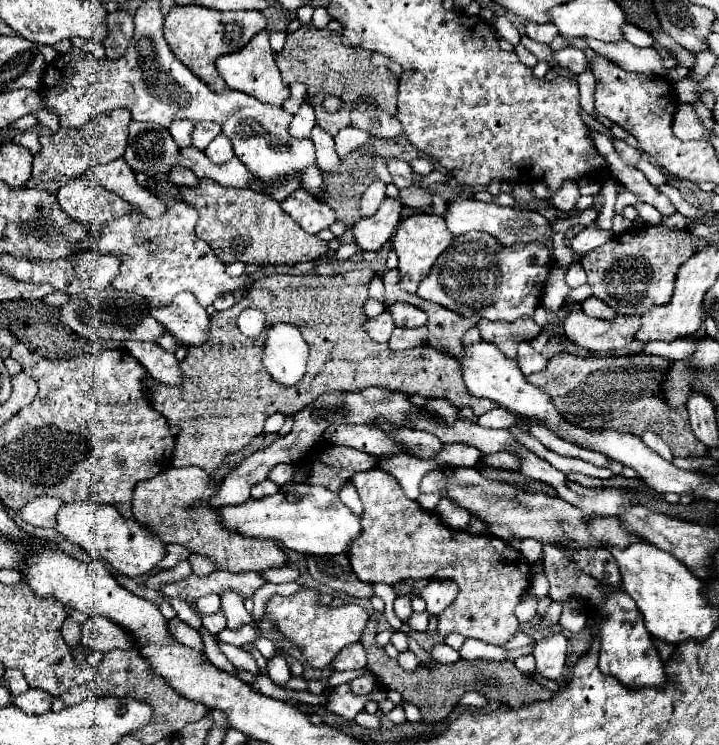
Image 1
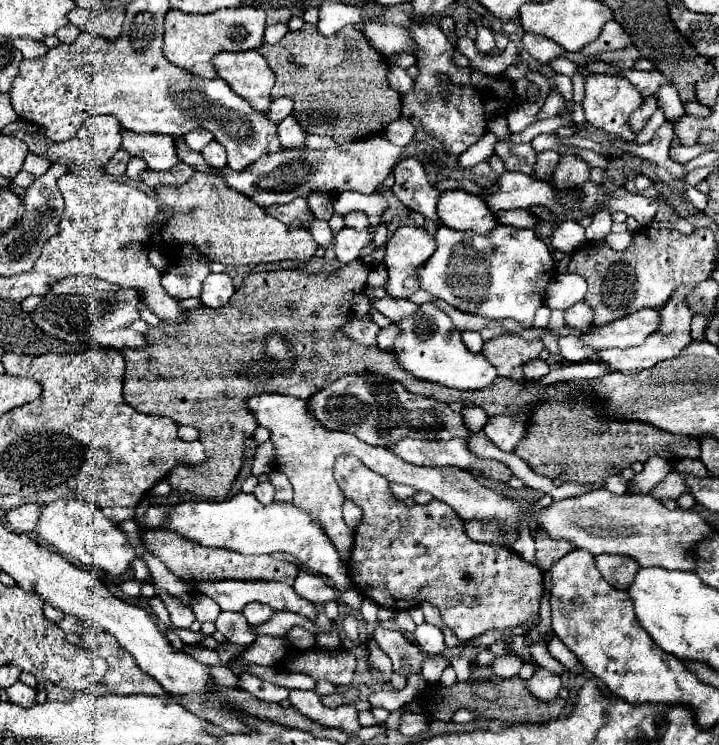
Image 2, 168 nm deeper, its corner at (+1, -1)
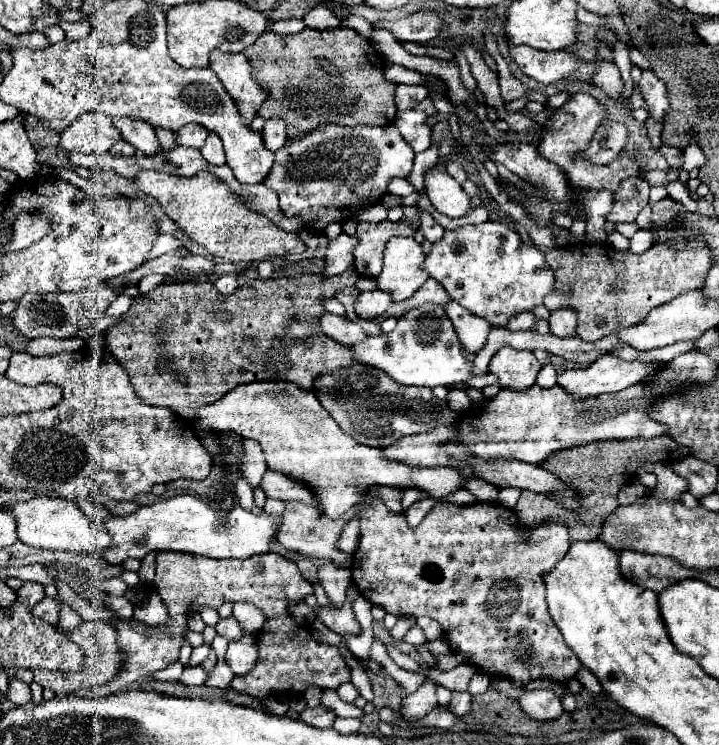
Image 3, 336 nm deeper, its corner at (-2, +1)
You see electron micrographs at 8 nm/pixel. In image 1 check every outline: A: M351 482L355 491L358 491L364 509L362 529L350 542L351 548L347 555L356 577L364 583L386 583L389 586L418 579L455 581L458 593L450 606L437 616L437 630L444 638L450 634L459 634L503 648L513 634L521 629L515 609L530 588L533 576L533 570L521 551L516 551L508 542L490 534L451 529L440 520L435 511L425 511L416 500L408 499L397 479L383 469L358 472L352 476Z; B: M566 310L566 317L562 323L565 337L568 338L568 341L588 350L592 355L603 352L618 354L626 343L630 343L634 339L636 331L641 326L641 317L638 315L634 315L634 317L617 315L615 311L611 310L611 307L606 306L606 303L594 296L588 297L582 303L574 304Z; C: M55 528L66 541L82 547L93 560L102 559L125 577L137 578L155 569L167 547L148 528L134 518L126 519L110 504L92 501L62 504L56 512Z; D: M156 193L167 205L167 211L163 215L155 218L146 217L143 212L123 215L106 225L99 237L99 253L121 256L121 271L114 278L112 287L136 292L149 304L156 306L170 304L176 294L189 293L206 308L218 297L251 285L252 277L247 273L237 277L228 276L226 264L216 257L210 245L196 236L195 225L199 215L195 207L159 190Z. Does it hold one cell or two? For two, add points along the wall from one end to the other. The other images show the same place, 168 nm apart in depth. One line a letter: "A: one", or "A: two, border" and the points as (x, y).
A: one
B: two, border (579, 304), (580, 309), (591, 317), (611, 319), (618, 315)
C: one
D: one

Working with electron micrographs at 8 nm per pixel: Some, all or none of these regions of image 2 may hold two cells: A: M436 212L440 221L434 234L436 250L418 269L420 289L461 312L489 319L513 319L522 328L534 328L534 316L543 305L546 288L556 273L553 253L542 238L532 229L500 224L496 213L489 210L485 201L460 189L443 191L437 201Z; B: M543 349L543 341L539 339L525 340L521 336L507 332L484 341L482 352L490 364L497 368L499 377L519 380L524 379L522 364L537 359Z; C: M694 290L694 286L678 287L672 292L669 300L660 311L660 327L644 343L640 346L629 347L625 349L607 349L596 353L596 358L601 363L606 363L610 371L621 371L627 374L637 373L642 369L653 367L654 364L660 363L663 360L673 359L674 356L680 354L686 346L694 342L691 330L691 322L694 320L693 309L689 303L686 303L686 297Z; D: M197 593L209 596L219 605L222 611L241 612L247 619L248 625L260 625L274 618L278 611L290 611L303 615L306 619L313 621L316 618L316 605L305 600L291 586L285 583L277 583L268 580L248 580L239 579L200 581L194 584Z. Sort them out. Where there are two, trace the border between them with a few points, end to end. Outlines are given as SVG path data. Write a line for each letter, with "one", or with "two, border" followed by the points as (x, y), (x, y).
A: two, border (500, 224), (487, 235), (440, 225)
B: one
C: one
D: two, border (242, 610), (251, 601), (261, 601), (277, 611)

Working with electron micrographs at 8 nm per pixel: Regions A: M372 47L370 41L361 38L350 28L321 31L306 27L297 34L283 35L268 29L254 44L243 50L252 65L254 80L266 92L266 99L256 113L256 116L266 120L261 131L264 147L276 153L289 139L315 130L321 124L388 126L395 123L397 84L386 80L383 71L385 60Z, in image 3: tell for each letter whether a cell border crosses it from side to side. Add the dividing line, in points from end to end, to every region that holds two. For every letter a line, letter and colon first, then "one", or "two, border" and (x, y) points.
A: two, border (266, 120), (270, 117), (278, 117), (283, 122), (285, 134), (289, 138)

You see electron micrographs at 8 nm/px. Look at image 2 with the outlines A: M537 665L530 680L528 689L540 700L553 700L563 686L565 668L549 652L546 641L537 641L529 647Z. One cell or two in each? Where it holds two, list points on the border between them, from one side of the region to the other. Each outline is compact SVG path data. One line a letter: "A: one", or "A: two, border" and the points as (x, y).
A: two, border (537, 666), (540, 665), (562, 676)

